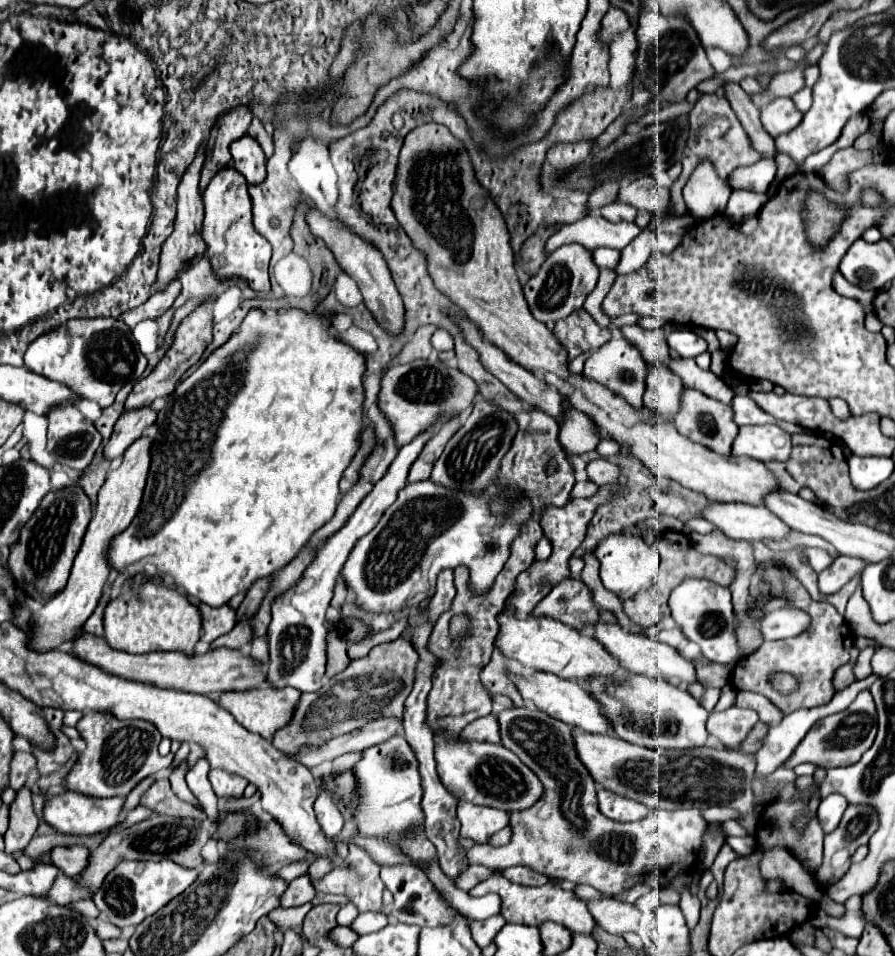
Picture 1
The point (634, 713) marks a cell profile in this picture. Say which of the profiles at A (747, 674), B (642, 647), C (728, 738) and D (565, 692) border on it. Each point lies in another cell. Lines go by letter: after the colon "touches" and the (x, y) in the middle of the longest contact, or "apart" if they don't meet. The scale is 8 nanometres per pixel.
A: apart
B: touches (659, 678)
C: touches (707, 727)
D: touches (602, 706)

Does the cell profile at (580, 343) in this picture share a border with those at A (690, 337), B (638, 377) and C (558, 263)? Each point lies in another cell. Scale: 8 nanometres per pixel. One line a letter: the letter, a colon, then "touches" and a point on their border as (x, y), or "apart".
A: apart
B: touches (599, 347)
C: touches (568, 315)

